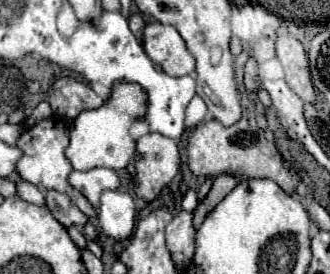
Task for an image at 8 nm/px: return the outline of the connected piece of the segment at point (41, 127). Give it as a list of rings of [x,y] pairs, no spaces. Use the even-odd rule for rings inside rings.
[[[51,117],[51,119],[45,119],[41,123],[37,123],[35,127],[27,127],[25,133],[19,137],[17,145],[23,149],[23,157],[19,159],[17,163],[17,171],[21,175],[23,181],[27,183],[33,183],[35,187],[39,189],[55,189],[59,193],[65,193],[69,195],[69,199],[87,215],[87,217],[95,217],[97,211],[95,207],[91,207],[91,203],[77,191],[73,189],[69,183],[67,183],[67,175],[73,171],[69,159],[65,157],[65,149],[67,149],[67,143],[69,143],[69,129],[67,129],[67,123],[63,119],[57,119],[57,117]]]

